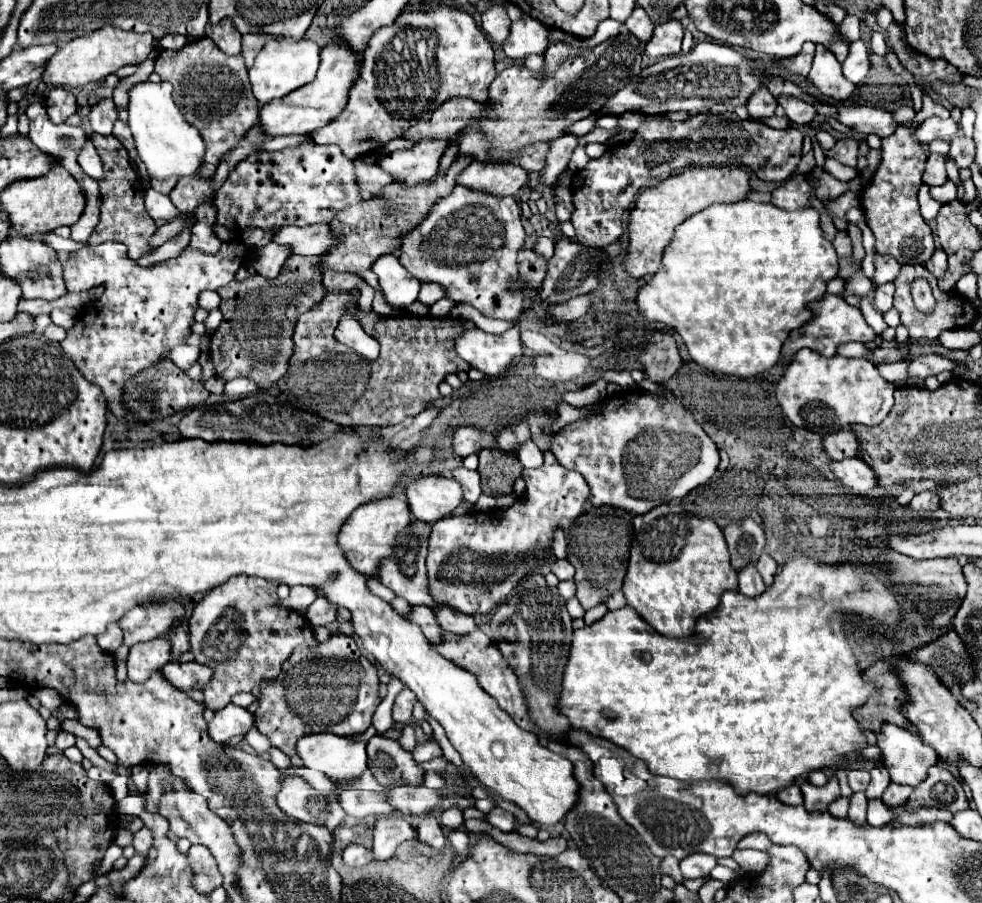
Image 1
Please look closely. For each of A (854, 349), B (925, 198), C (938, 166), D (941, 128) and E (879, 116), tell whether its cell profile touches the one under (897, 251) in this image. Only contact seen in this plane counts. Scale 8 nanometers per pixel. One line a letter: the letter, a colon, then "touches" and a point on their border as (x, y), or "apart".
A: apart
B: touches (918, 202)
C: touches (924, 168)
D: touches (924, 121)
E: touches (891, 133)

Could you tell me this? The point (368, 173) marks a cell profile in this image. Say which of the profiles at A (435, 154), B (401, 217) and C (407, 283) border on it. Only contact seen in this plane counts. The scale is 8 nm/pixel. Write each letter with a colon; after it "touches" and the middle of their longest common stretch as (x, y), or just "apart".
A: touches (385, 171)
B: touches (381, 191)
C: apart

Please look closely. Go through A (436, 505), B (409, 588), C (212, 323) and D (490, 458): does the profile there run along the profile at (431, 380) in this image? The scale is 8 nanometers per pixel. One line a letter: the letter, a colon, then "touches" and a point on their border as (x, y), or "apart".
A: apart
B: apart
C: apart
D: apart

